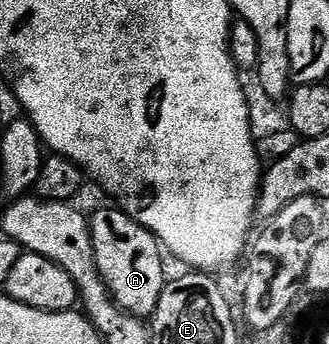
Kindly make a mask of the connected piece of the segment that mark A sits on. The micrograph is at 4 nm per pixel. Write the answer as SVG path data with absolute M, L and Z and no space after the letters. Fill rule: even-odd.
M110 206L107 211L98 211L89 216L96 269L118 308L129 315L153 316L160 293L168 282L166 267L162 264L163 248L151 231L141 227L117 206Z

